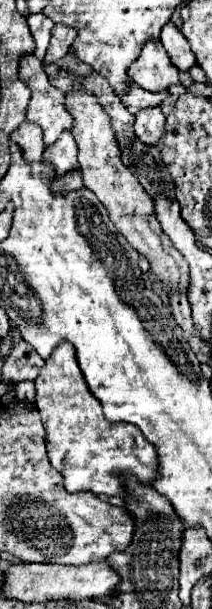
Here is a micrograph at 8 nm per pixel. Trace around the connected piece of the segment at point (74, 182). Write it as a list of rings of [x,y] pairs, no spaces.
[[[80,171],[70,173],[70,175],[66,175],[62,181],[56,179],[56,181],[52,183],[52,189],[54,189],[54,191],[60,191],[60,193],[68,193],[68,191],[74,191],[74,189],[80,189],[80,187],[82,187]]]

